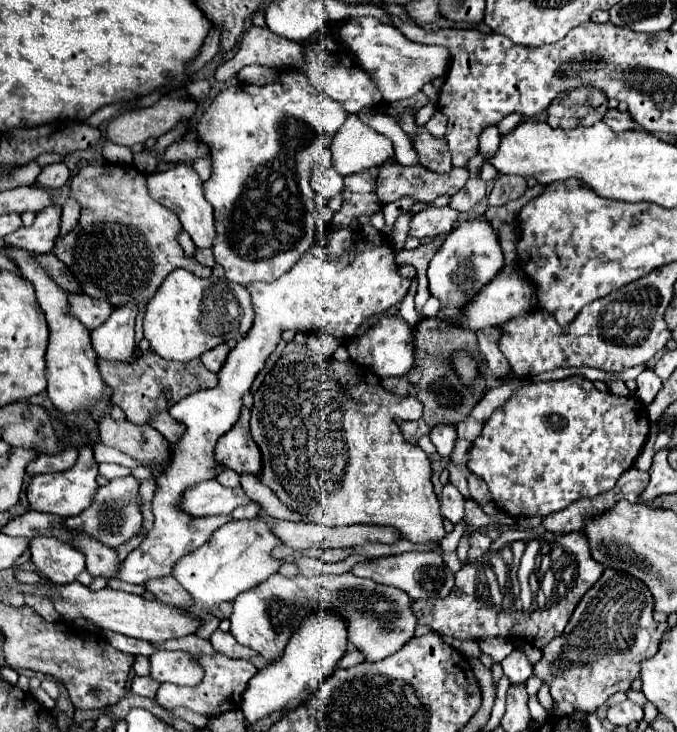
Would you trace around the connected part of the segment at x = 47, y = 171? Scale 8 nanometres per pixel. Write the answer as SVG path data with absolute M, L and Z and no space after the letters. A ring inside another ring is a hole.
M49 164L41 170L37 182L45 188L61 188L69 180L71 172L65 164Z

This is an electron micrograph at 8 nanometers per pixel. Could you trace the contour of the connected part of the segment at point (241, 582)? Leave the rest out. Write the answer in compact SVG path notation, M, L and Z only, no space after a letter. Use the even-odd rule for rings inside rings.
M259 516L253 520L233 520L217 528L201 548L183 556L173 566L173 578L191 596L191 606L181 610L189 616L205 620L211 608L219 606L221 602L231 602L241 592L251 590L259 586L261 582L265 582L281 566L279 560L271 558L271 550L277 544L279 544L279 538L275 538L271 528L267 526L267 520Z

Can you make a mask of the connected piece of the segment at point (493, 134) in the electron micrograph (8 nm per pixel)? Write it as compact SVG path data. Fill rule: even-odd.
M489 126L481 132L479 136L479 152L483 154L485 162L489 162L491 154L495 154L495 148L499 148L499 142L501 142L501 134L497 130L497 126Z

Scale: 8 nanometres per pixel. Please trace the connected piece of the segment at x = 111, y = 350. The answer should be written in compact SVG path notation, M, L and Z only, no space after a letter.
M125 304L113 310L113 314L91 332L93 350L99 358L115 362L131 362L131 358L135 358L135 316L137 306Z

